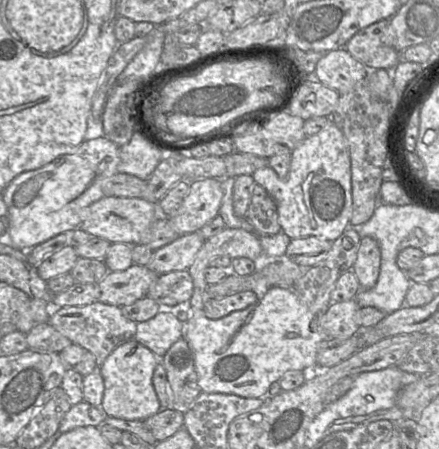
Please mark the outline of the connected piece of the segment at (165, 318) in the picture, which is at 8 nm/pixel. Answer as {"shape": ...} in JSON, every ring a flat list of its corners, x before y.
{"shape":[[159,311,151,319,137,323,134,339,161,358,184,336,184,326,174,314]]}

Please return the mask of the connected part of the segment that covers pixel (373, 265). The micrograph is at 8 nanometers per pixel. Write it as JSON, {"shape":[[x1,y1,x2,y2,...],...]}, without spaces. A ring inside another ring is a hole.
{"shape":[[369,236,362,237,352,266,361,289,370,289,376,284,380,260,381,253,377,241]]}

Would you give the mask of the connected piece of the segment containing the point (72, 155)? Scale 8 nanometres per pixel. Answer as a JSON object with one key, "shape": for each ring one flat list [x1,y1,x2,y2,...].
{"shape":[[95,134,84,140,75,150,57,157,41,168,16,176,4,191,4,202,8,209,6,240,17,249,29,251,60,233,80,227,83,209,104,196,104,182,118,172,118,163,119,146,103,134]]}

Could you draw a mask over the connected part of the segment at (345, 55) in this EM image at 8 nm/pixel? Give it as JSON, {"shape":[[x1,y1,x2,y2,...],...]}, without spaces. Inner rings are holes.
{"shape":[[345,47,325,53,318,61,314,77,338,93,347,93,368,74,368,68]]}

